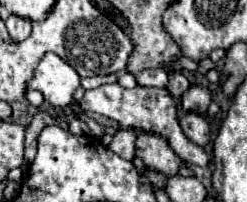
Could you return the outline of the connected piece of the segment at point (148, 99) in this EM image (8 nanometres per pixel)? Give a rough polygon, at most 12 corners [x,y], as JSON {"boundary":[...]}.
{"boundary":[[103,84],[83,110],[165,136],[187,164],[209,154],[183,134],[165,88]]}

